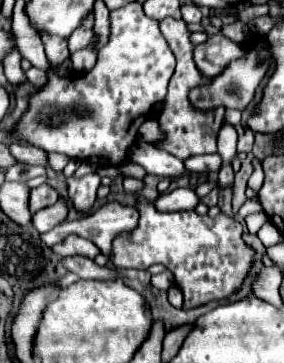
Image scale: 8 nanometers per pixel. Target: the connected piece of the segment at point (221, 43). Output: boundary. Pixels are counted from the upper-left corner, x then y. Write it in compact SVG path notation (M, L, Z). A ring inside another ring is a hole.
M216 34L210 36L204 44L198 44L194 48L194 62L196 68L206 76L206 78L214 78L216 74L222 72L222 68L234 60L240 58L242 50L238 44L234 44L230 38Z

